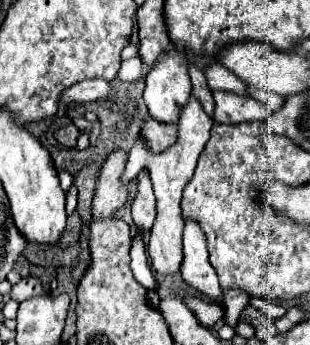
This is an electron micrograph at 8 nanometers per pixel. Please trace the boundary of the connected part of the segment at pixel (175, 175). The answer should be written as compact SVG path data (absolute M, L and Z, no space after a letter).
M191 96L187 106L181 110L179 114L179 138L175 142L175 146L167 148L163 154L155 156L155 154L143 154L143 148L139 148L139 138L135 140L135 144L129 150L129 160L127 160L127 170L125 170L125 178L137 178L141 168L149 170L151 182L153 182L153 190L155 190L155 198L157 198L157 218L155 224L151 228L151 238L147 244L147 252L151 256L153 268L167 276L167 274L175 274L179 272L181 260L183 260L183 246L181 246L181 234L183 234L183 216L181 216L181 192L185 188L185 184L191 180L193 170L197 166L197 158L201 154L201 150L205 148L209 134L211 134L211 126L213 120L209 120L209 116L205 114L201 102Z

